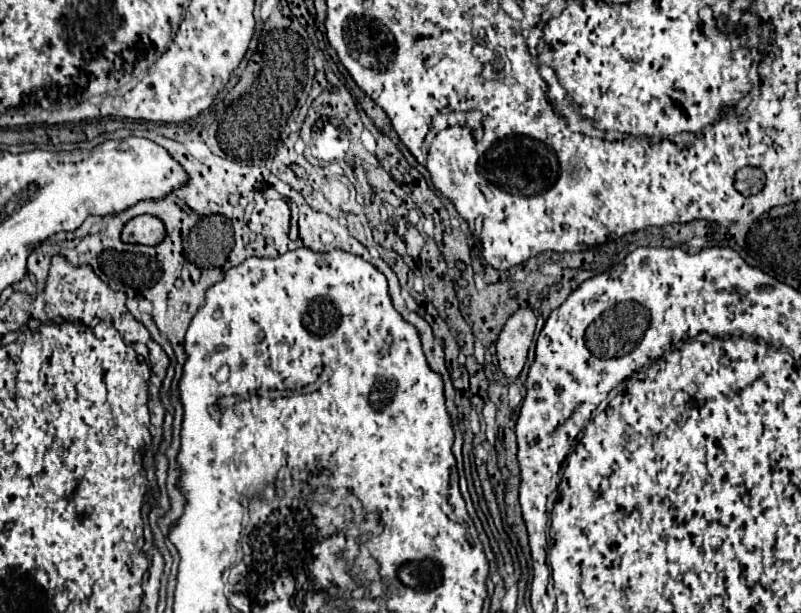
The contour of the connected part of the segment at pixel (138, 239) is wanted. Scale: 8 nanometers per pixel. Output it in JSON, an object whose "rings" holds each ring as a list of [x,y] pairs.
{"rings":[[[150,214],[136,216],[124,224],[122,240],[130,244],[148,244],[156,246],[164,240],[164,224]]]}

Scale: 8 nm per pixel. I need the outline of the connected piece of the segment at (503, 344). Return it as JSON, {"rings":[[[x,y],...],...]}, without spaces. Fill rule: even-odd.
{"rings":[[[522,308],[508,318],[498,340],[496,358],[506,378],[518,378],[526,364],[526,354],[534,336],[536,316],[530,308]]]}

